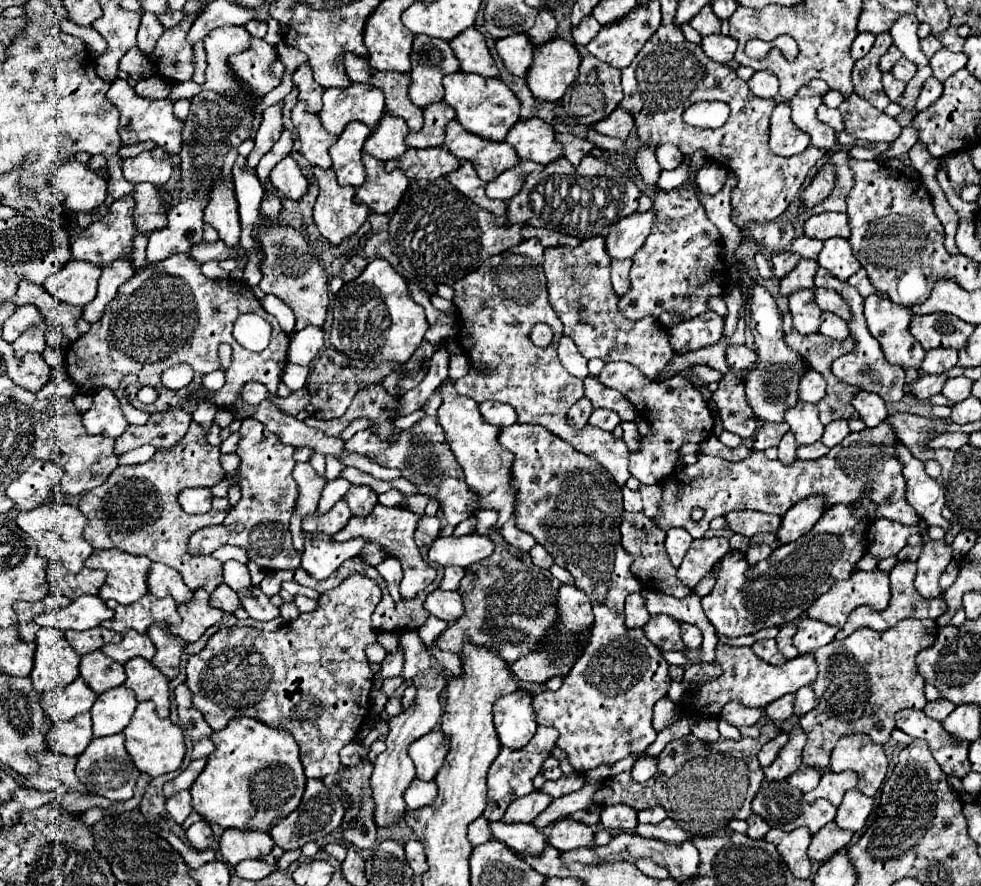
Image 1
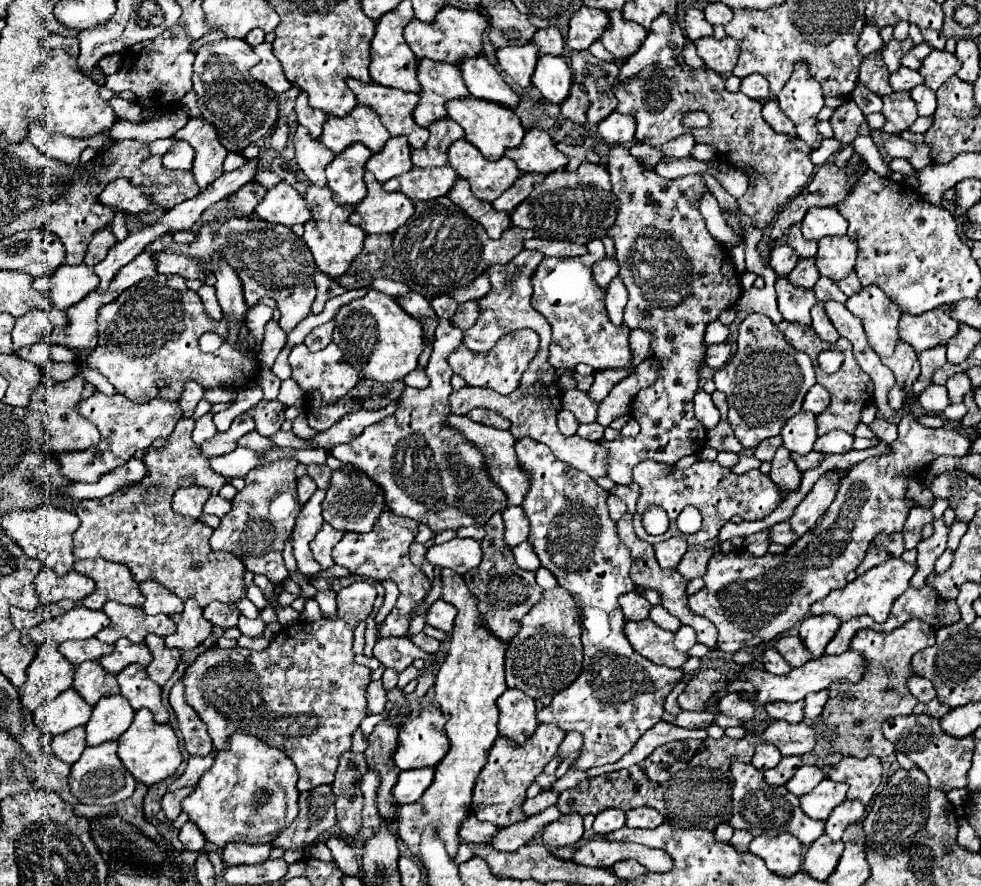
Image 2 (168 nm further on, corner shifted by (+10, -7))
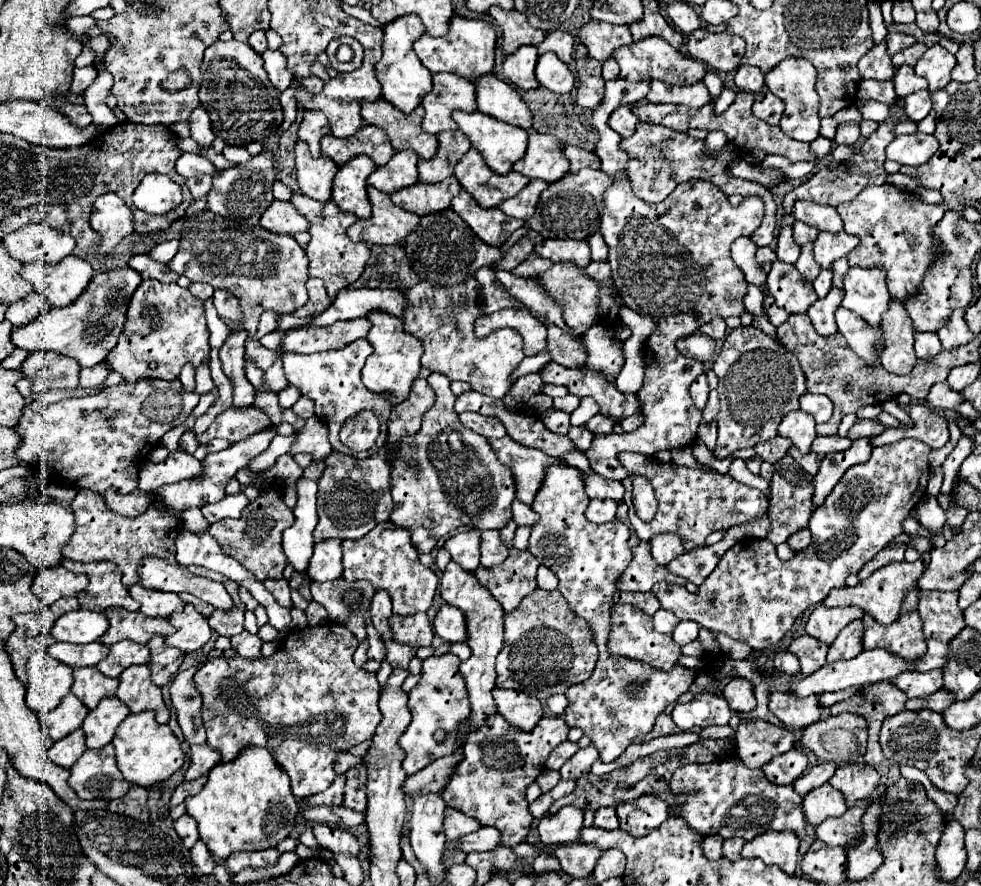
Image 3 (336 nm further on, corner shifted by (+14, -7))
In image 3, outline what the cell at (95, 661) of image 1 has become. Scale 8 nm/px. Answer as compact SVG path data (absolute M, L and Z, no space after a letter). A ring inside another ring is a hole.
M80 667L74 669L74 685L72 693L88 707L94 709L100 699L114 697L118 689L118 679L110 679L100 673L96 667Z

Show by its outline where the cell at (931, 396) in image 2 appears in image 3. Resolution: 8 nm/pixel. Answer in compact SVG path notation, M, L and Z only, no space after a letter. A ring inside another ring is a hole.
M946 381L932 385L932 389L928 391L928 397L926 397L926 403L938 411L950 411L952 407L956 407L962 401L964 401L964 397L960 393L952 391Z

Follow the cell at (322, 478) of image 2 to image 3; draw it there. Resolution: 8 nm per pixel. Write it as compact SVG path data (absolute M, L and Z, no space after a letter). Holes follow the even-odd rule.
M312 461L312 463L304 469L304 477L306 477L306 479L312 479L312 481L318 481L318 479L322 477L324 469L326 469L326 465L324 465L322 461Z

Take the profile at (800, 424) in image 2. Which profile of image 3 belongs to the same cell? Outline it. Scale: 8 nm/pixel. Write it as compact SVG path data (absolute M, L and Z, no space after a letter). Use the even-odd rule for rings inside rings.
M802 409L788 413L782 423L778 425L778 435L792 441L794 447L800 449L800 453L808 453L810 445L816 437L816 423L814 417Z

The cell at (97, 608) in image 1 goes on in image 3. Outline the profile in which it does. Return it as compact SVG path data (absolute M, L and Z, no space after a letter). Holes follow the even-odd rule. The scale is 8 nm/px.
M76 609L62 615L54 623L50 635L56 641L66 641L66 643L92 643L98 641L100 635L106 633L106 629L108 629L108 619L104 613Z

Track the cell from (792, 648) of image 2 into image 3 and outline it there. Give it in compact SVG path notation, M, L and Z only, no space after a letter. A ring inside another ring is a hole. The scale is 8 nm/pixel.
M802 635L802 637L796 637L790 643L788 651L794 653L800 659L800 671L802 671L802 675L810 675L810 673L814 673L816 669L820 669L826 663L828 645L824 645L820 641L814 641L808 635Z

